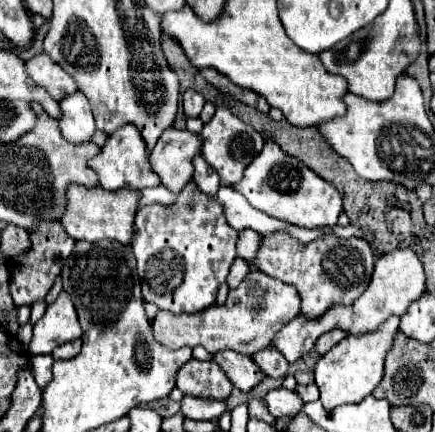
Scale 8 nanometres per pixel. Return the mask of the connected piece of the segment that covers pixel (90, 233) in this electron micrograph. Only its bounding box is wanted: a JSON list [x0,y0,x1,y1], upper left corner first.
[61,185,139,245]

